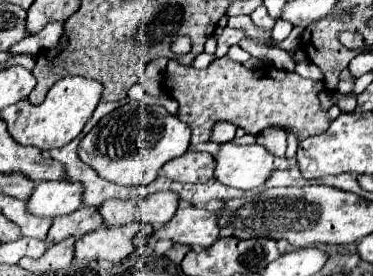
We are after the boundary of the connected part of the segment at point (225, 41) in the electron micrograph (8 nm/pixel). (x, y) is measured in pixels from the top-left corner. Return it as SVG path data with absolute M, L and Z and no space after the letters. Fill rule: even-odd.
M224 28L222 34L218 36L218 50L216 50L216 58L222 58L228 54L228 48L238 44L238 40L244 38L244 32L242 30L234 30L234 28Z

